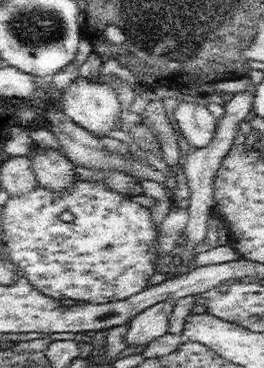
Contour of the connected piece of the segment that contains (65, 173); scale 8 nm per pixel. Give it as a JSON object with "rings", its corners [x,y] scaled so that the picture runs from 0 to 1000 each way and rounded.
{"rings":[[[193,399],[144,405],[117,424],[144,503],[235,522],[292,489],[277,446],[235,410]]]}

